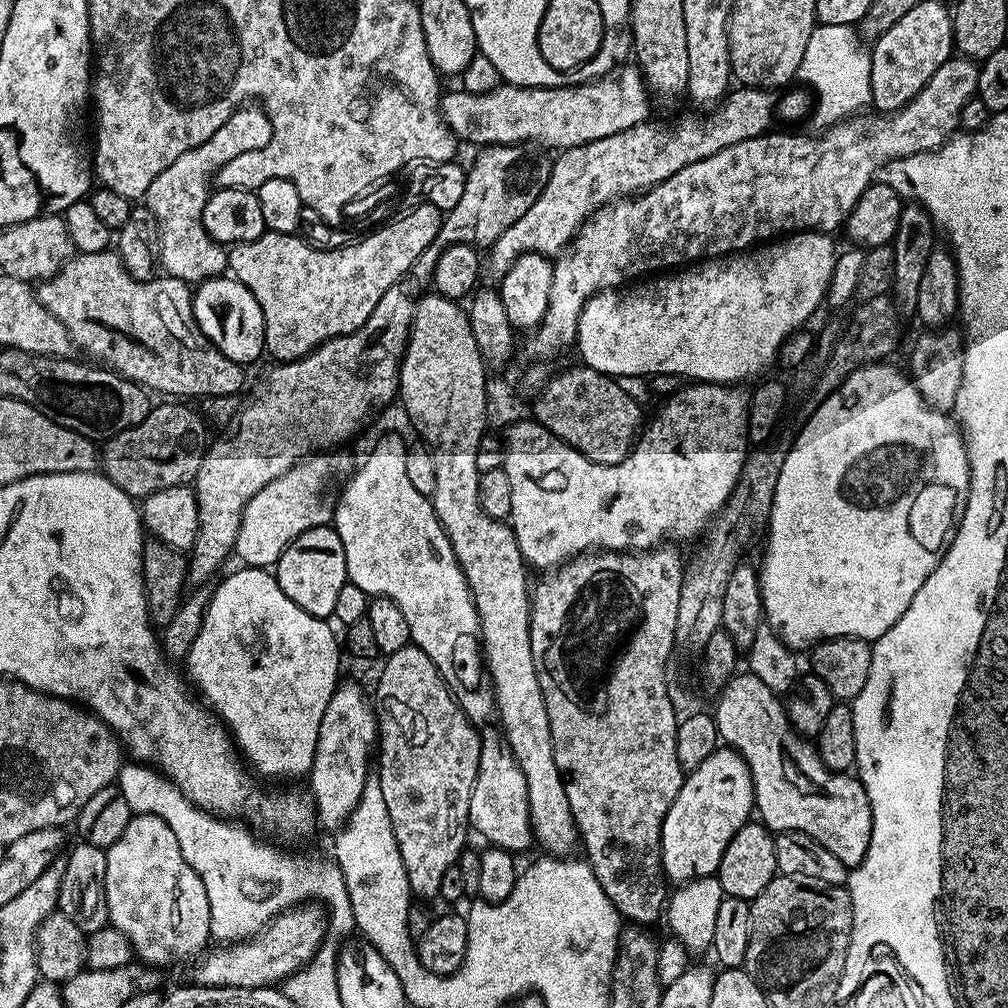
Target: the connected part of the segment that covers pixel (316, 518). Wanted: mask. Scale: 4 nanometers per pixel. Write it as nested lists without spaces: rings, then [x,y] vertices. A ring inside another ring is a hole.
[[[309,454],[301,458],[292,468],[262,486],[262,490],[250,498],[244,507],[234,549],[235,555],[240,555],[247,567],[268,570],[279,565],[281,554],[291,548],[303,532],[333,523],[338,485],[341,483],[340,467],[344,460],[332,455],[336,454]]]

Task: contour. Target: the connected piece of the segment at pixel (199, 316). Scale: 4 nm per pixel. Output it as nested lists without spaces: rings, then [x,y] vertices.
[[[217,274],[203,281],[195,289],[192,309],[200,332],[206,334],[210,343],[226,358],[241,366],[248,366],[251,360],[259,358],[260,352],[262,356],[265,351],[262,310],[254,294],[250,294],[250,290],[246,290],[240,280]]]

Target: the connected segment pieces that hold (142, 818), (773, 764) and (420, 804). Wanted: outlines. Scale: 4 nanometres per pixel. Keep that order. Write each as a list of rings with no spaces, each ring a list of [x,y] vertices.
[[[154,814],[133,815],[122,836],[106,849],[104,885],[111,927],[126,934],[133,953],[145,965],[161,966],[172,964],[175,960],[188,960],[210,944],[212,904],[206,898],[206,886],[202,886],[202,878],[198,878],[195,870],[184,860],[184,852],[174,838],[174,830],[170,830],[162,818]]]
[[[751,674],[741,675],[736,683],[723,689],[724,708],[714,712],[719,739],[727,747],[737,751],[748,763],[752,775],[752,794],[754,808],[759,819],[769,832],[801,832],[826,846],[834,858],[838,858],[849,868],[859,868],[860,863],[866,858],[866,850],[870,846],[872,833],[872,811],[870,802],[866,798],[864,785],[855,775],[848,772],[832,772],[822,762],[816,753],[816,744],[808,742],[804,748],[804,760],[792,760],[788,764],[787,748],[799,746],[801,737],[794,731],[789,723],[788,713],[781,697],[772,692],[765,682],[760,681]]]
[[[409,642],[402,650],[387,653],[384,669],[380,672],[380,681],[376,684],[376,700],[374,696],[374,711],[378,721],[378,752],[380,748],[380,777],[378,783],[382,790],[382,798],[386,798],[386,810],[390,810],[390,822],[394,826],[394,838],[398,842],[398,850],[402,854],[403,879],[408,880],[408,884],[412,887],[412,892],[416,898],[424,898],[420,896],[439,897],[440,887],[442,886],[442,874],[446,874],[446,870],[450,870],[452,864],[457,863],[460,859],[460,853],[465,851],[468,840],[468,832],[470,833],[470,825],[468,823],[468,815],[470,814],[470,794],[474,790],[474,782],[478,774],[478,762],[480,761],[480,746],[482,736],[476,733],[477,725],[465,716],[464,711],[457,704],[455,696],[448,691],[447,684],[440,677],[439,670],[434,666],[431,658],[423,652],[415,644]]]

